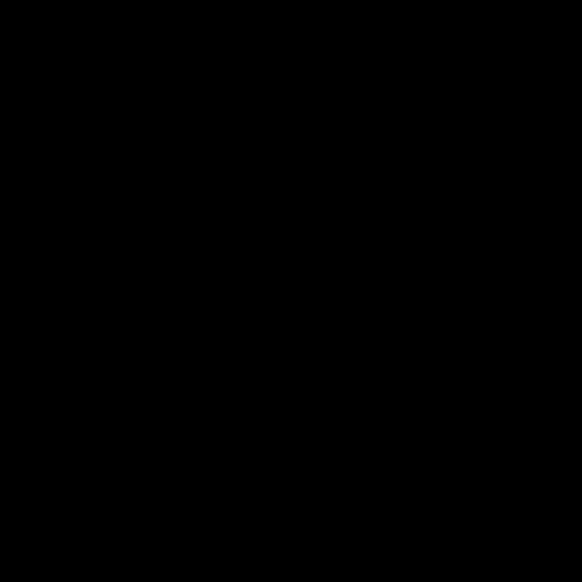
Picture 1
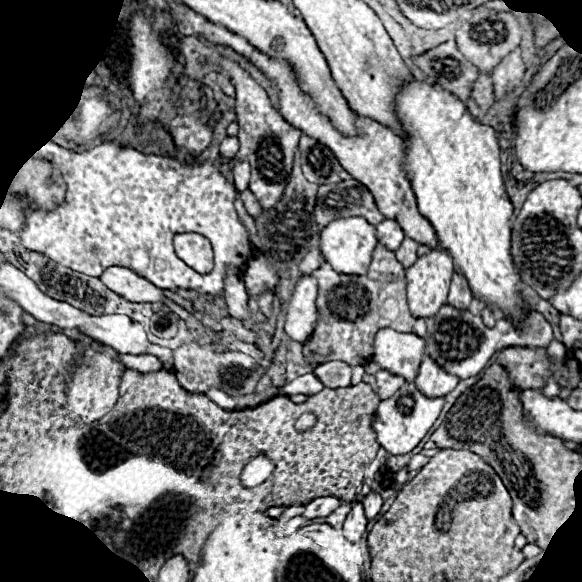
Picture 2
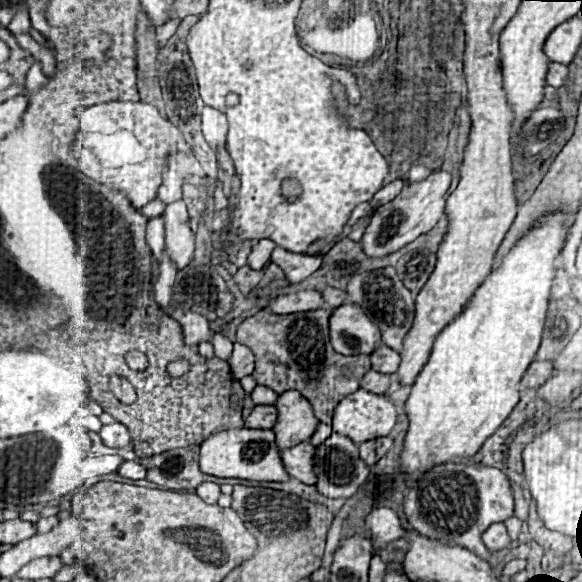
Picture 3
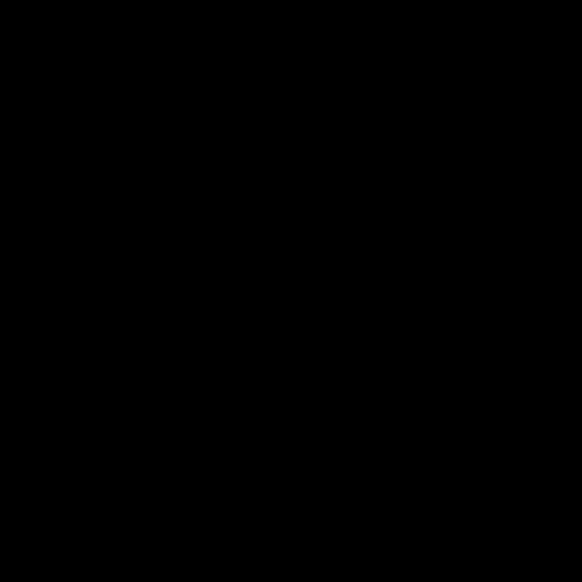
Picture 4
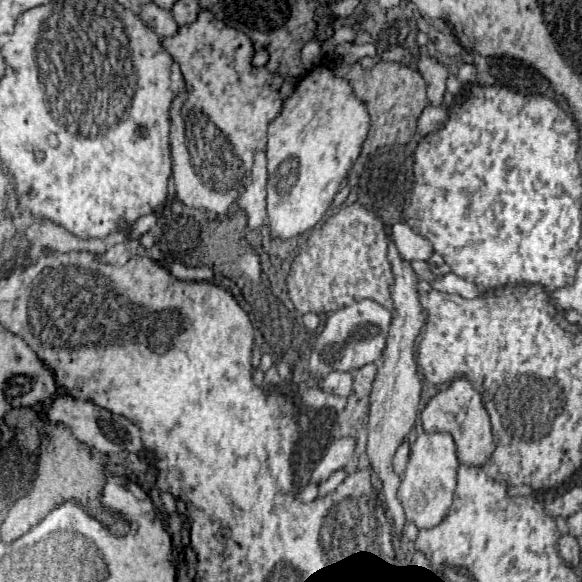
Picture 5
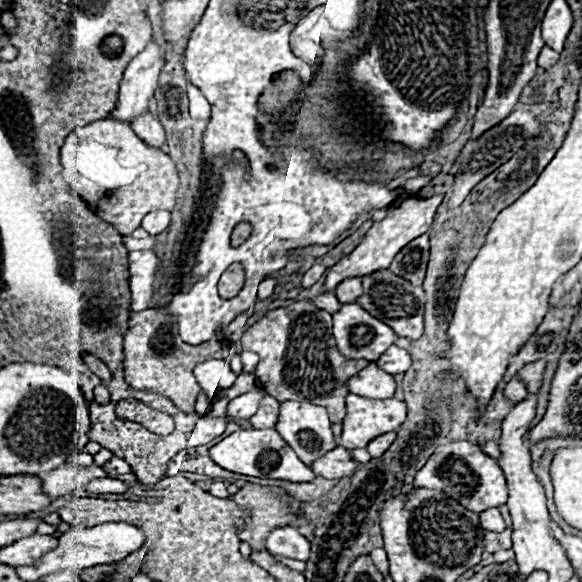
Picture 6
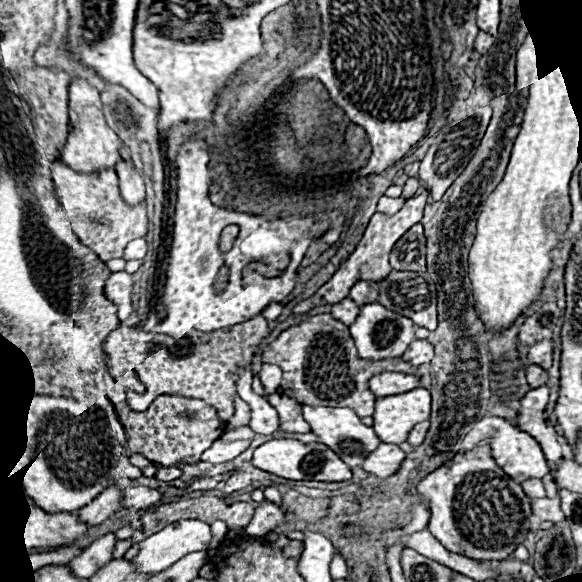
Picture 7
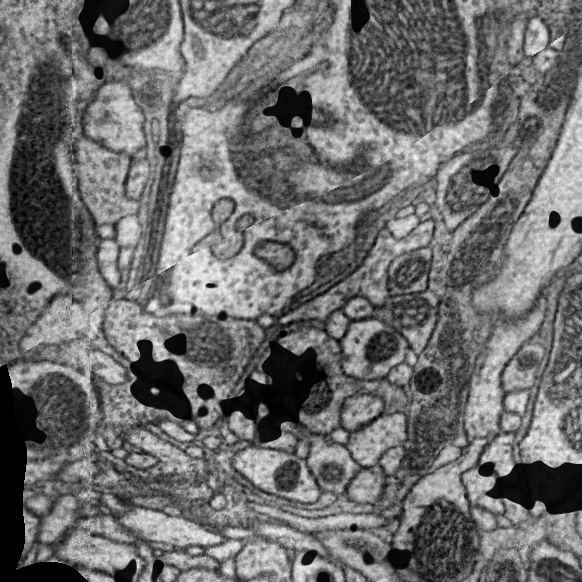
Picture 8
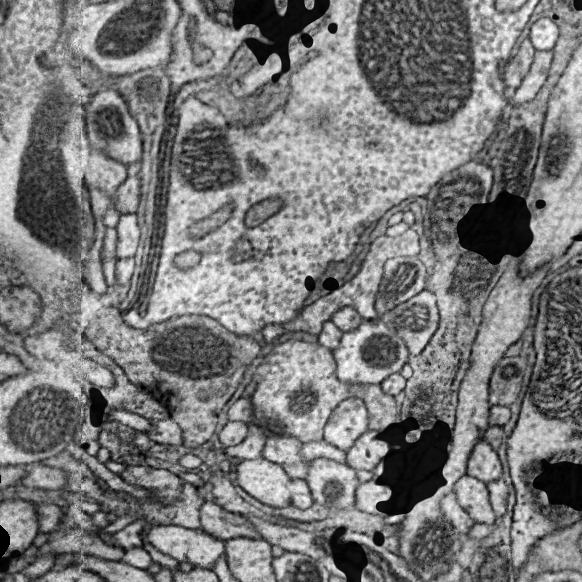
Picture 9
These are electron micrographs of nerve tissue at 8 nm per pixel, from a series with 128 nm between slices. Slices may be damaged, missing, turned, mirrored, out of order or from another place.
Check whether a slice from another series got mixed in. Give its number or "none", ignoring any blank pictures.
5

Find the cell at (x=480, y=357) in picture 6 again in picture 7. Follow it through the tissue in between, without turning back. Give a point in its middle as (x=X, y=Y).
(x=530, y=210)

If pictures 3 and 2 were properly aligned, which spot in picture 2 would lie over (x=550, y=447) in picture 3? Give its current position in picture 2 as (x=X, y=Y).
(x=548, y=134)

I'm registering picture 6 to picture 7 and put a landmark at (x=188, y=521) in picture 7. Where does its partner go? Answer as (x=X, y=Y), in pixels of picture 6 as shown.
(x=131, y=525)

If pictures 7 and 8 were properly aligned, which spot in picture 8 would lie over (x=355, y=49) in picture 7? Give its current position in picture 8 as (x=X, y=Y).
(x=383, y=52)

